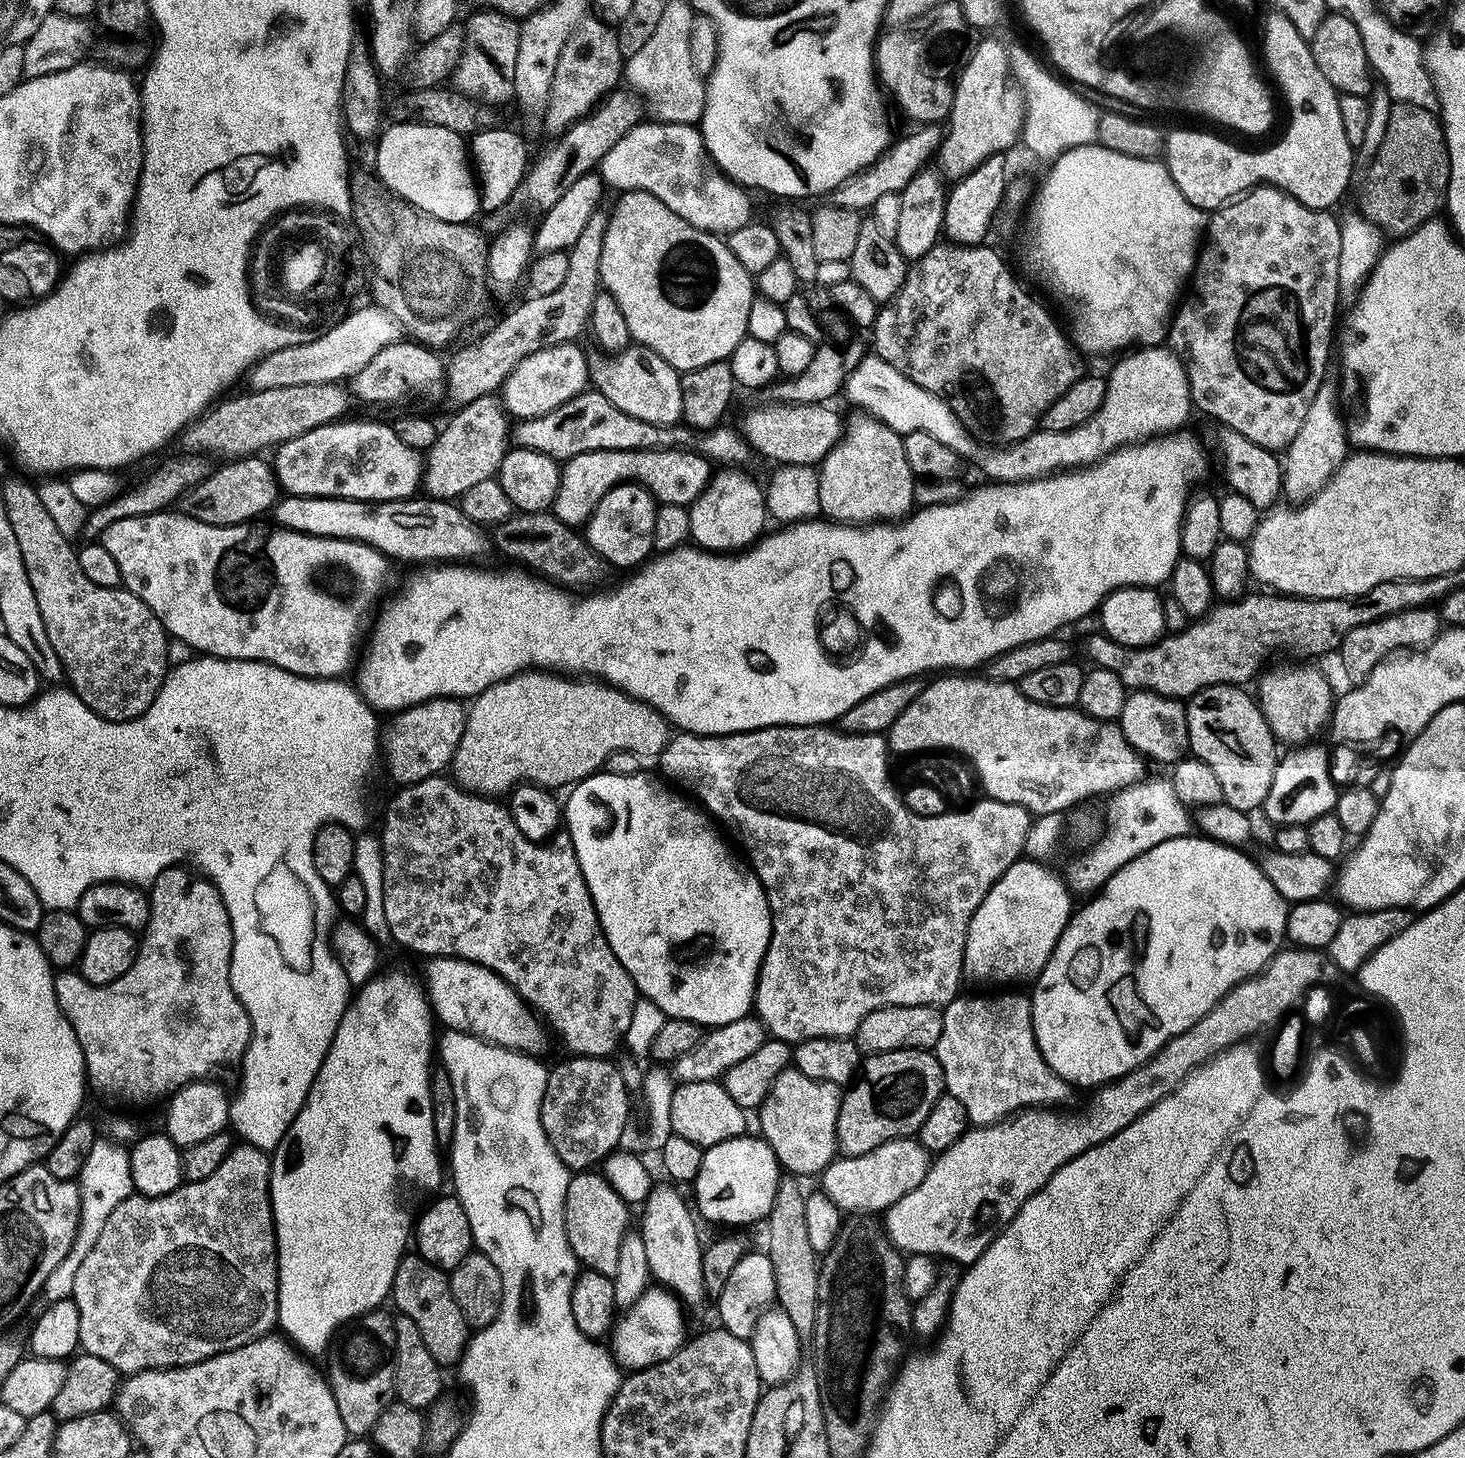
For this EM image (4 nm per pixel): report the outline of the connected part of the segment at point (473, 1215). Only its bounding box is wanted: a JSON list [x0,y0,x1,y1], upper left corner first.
[438,1030,578,1318]

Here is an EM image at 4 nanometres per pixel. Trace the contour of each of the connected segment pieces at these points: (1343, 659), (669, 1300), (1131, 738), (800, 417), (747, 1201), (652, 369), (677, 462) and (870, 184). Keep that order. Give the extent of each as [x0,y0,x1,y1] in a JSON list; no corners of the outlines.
[[1338,607,1442,682],[610,1286,686,1370],[1118,690,1188,765],[738,402,842,465],[694,1134,782,1224],[588,343,682,425],[550,447,713,525],[830,126,942,213]]

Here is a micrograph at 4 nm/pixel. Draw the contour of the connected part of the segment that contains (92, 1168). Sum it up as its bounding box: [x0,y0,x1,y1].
[75,1138,134,1250]

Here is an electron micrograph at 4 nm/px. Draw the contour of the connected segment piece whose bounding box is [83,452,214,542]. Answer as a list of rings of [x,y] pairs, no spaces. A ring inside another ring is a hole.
[[[188,452],[184,456],[176,456],[173,460],[165,462],[161,468],[156,469],[146,480],[134,488],[121,491],[119,496],[110,502],[91,509],[84,520],[84,540],[96,542],[101,539],[106,530],[114,522],[122,518],[134,518],[135,516],[149,516],[155,512],[165,511],[169,506],[175,505],[184,493],[189,492],[198,482],[202,482],[214,470],[214,464],[207,455],[198,452]]]

